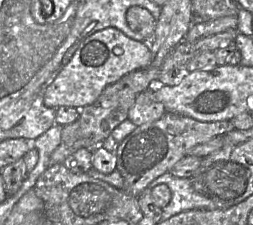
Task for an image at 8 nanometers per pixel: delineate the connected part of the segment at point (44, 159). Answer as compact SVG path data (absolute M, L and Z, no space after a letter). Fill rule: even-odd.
M55 124L39 138L30 141L31 147L35 147L38 151L39 159L32 172L25 179L25 185L18 196L23 196L33 188L40 175L50 166L52 152L62 143L62 129L63 126Z

